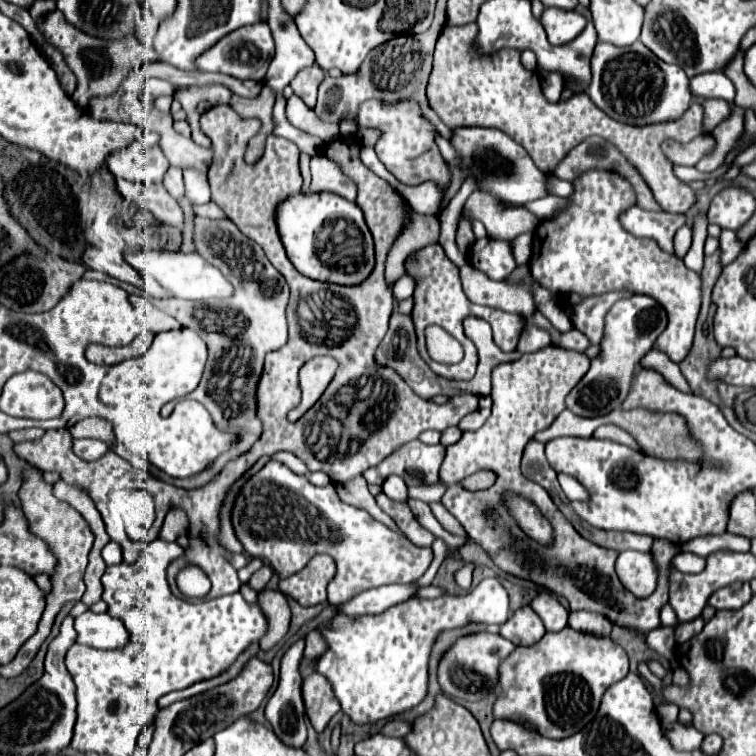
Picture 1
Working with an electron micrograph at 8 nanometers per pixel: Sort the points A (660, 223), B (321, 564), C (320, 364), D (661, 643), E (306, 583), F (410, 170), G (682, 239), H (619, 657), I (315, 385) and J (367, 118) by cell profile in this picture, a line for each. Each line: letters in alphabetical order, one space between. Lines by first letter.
A
B E
C I
D
F J
G
H

